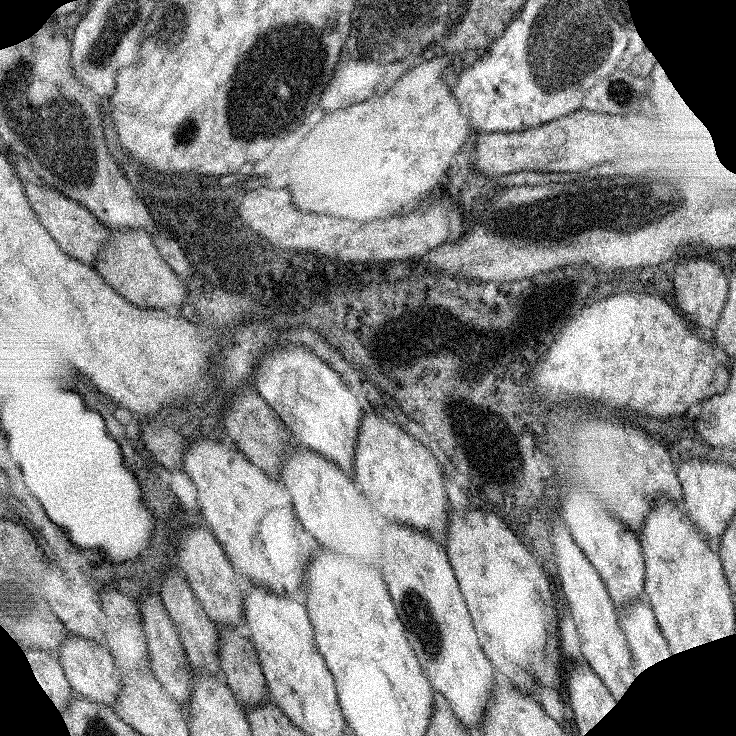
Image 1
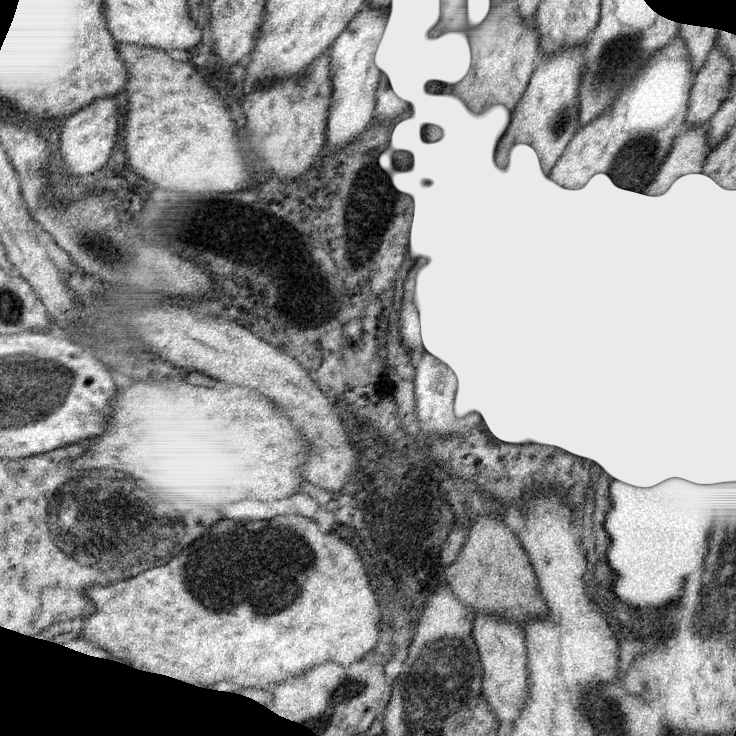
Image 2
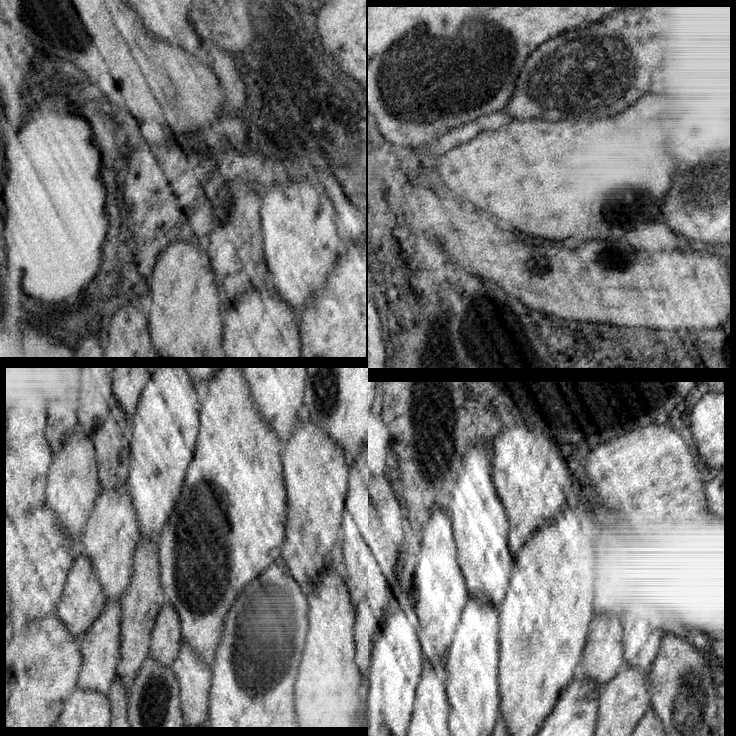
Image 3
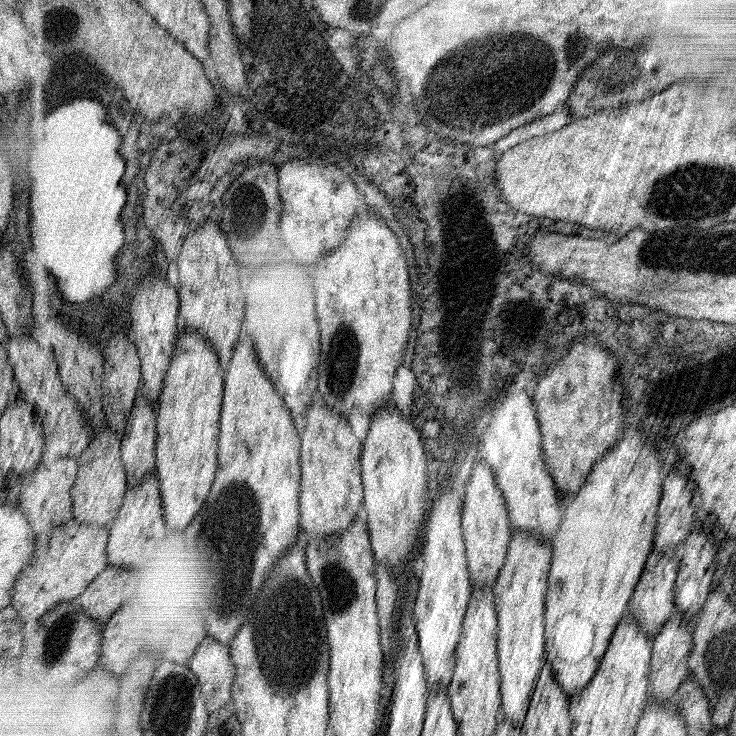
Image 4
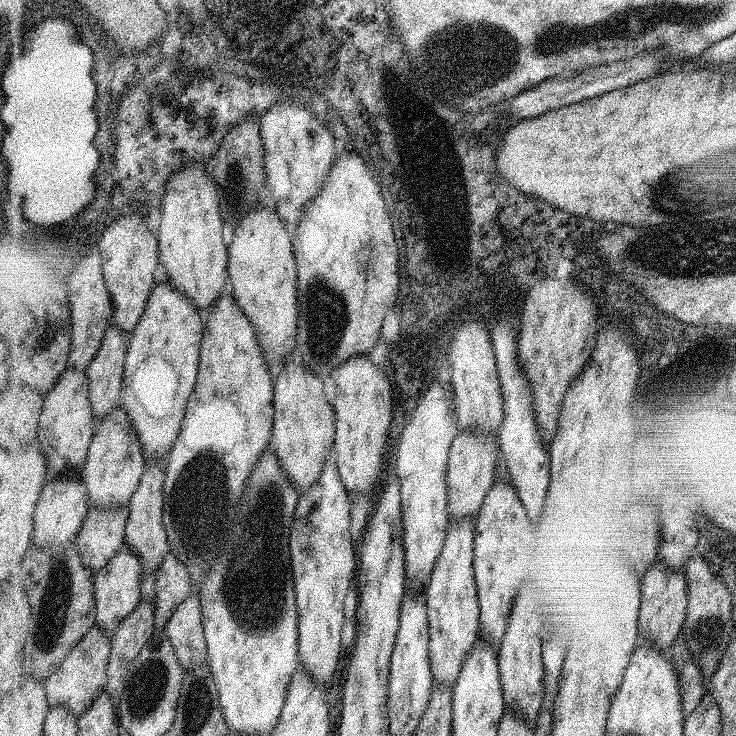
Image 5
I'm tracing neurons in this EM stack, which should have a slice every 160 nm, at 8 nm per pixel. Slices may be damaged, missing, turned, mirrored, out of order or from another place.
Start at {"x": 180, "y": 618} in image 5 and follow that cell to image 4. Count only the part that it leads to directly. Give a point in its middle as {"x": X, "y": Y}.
{"x": 214, "y": 665}

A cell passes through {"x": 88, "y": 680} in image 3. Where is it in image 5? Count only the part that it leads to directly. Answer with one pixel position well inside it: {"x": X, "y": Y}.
{"x": 119, "y": 588}

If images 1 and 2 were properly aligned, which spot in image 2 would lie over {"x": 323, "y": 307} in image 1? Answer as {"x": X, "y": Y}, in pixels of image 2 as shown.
{"x": 391, "y": 375}

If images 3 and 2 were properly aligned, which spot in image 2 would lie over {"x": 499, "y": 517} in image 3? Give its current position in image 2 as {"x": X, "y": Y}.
{"x": 311, "y": 147}

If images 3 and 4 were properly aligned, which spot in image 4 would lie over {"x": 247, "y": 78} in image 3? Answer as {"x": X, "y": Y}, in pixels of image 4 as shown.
{"x": 265, "y": 109}

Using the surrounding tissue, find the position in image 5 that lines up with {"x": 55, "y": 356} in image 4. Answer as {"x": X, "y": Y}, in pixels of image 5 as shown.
{"x": 23, "y": 326}

